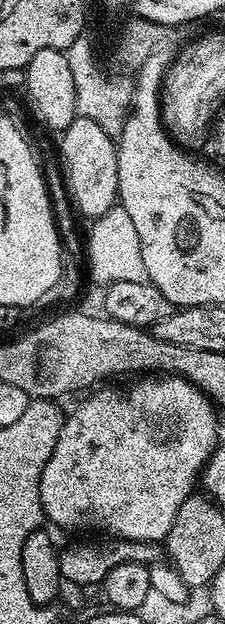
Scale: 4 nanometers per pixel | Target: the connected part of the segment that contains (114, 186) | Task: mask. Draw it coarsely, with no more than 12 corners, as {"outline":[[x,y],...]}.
{"outline":[[76,115],[58,137],[80,217],[117,204],[116,141]]}

